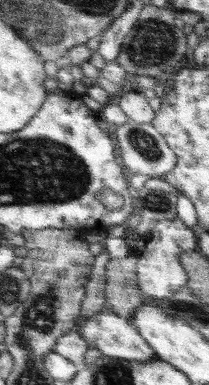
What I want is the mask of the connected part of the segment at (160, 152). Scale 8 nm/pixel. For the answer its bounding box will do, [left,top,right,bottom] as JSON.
[116,123,177,178]

